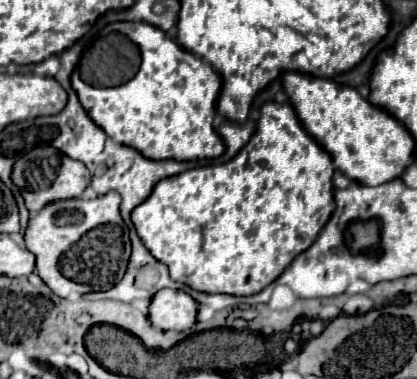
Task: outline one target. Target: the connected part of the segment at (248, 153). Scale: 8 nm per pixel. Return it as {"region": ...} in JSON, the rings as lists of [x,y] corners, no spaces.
{"region":[[[267,103],[261,109],[257,133],[231,161],[161,179],[131,217],[143,245],[169,267],[173,281],[203,293],[255,295],[317,241],[335,209],[333,175],[331,155],[303,129],[293,105]]]}

